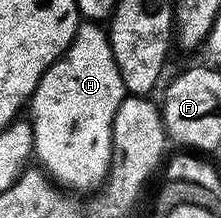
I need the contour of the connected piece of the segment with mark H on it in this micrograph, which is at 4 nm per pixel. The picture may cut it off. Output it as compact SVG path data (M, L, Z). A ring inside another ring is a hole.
M81 23L77 25L76 34L71 43L69 43L68 50L44 72L42 79L38 83L38 87L32 92L32 100L30 102L30 110L32 109L30 120L32 123L32 134L34 135L34 143L32 144L34 157L35 160L40 160L37 161L39 168L43 169L57 186L63 187L68 191L77 189L80 193L86 192L87 189L96 191L103 186L104 179L108 176L108 168L112 165L112 124L116 118L118 107L123 103L125 96L126 90L122 83L122 75L118 71L118 63L114 59L114 51L108 42L108 34L105 26L100 23Z

